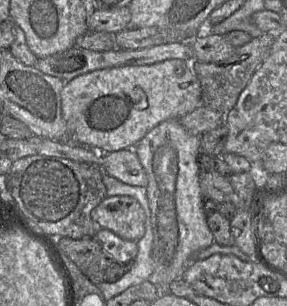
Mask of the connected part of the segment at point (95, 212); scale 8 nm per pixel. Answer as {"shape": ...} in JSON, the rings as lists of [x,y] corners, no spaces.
{"shape":[[[132,196],[105,197],[91,212],[97,228],[112,231],[119,237],[137,242],[146,231],[145,212]]]}

